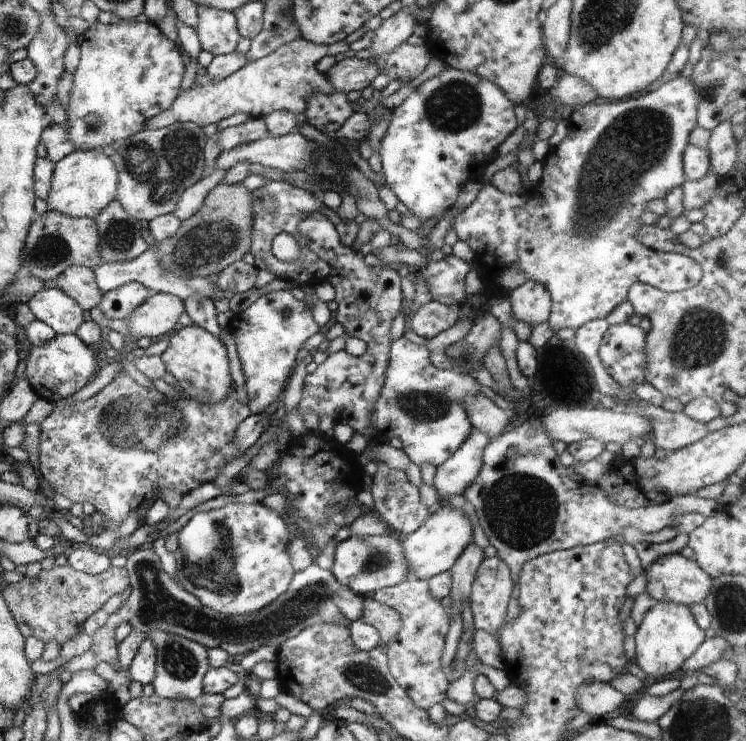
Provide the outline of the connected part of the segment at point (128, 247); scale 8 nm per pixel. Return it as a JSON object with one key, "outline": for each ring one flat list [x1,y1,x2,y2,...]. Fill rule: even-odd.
{"outline":[[116,199,94,220,99,234,100,265,130,261,148,249,141,236,141,222,126,214]]}

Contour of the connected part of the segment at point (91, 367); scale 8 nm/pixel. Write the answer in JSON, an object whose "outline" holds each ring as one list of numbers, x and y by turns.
{"outline":[[75,334,56,335,42,346,33,346,24,375,38,400,55,404,60,399,70,399,78,390,89,384,95,378,101,361,99,350,86,346]]}

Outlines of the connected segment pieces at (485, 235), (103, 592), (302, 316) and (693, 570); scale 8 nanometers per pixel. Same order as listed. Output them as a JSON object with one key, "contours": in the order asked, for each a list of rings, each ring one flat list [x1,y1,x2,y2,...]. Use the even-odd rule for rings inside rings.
{"contours":[[[678,75,674,80,658,86,656,90,652,90,652,92,640,96,640,98,630,98,630,100,620,100,620,102,600,100,597,103,590,102,588,105,580,105,578,108,574,108,572,116,568,120,569,134,560,144,552,148,550,154,542,161,544,172,542,172,542,178,536,187,536,191,541,195,540,201,534,201,525,194,514,195,501,192,491,182,482,181,482,189,478,192,476,200,468,208,459,212,456,220,454,220,453,228,460,241,466,242,472,248,475,255,474,267,477,269,484,267,493,272,496,282,494,282,494,290,489,291,488,294,501,293,508,297,518,286,528,280,542,284,551,298,551,312,547,322,552,331,557,333,564,328,571,328,576,331,592,320,606,319,606,316,609,316,610,312,618,307,618,304,627,300,628,288,632,284,646,284,666,293,683,292,699,284,702,270,690,257,646,248,636,238,638,228,643,226,640,216,647,210,646,204,655,199,664,199,670,193,670,190,673,190,676,186,681,186,687,180,683,172,683,153,689,144,690,132,697,126,698,102,700,102,700,98,698,98,698,92,696,92,694,84,690,82,689,78]],[[54,565,52,570,42,569,38,576,22,578,16,584,1,582,1,592,24,639,29,637,38,638,44,644,56,640,58,644,64,645,70,638,74,638,74,636,84,631,83,625,91,614,100,610,102,605,112,596,122,594,129,585,130,580,125,568,117,568,111,565,101,574,90,575,76,571,69,565]],[[276,291,258,298,244,313,236,315,229,326,238,347,238,357,244,371,245,388,248,391,248,403,253,414,264,414,272,402,280,400,290,379,294,363,301,347,314,334,320,332,320,326,315,322,313,314,306,308,304,301,298,301,290,291]],[[680,553,666,554,658,558,652,566,645,571,646,593,654,601,667,601,684,604,692,607,694,604,702,603,712,590,712,579,698,566,694,559,684,558]]]}

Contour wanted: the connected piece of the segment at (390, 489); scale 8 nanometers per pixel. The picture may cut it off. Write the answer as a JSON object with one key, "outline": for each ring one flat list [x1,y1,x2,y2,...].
{"outline":[[384,462,377,464,378,472,373,476,373,484,370,488,372,502,375,503,373,513,388,528,393,529,396,535,400,537,410,535,430,518,433,509,421,503,419,488,408,480,404,471,392,469]]}

